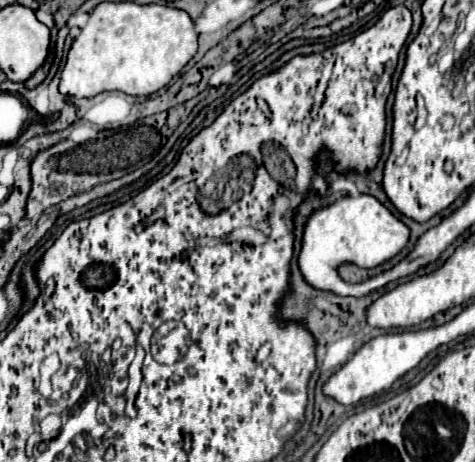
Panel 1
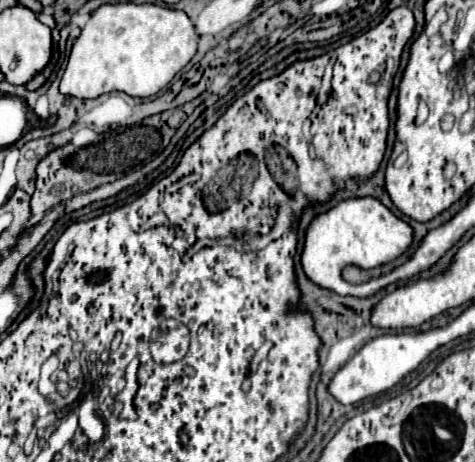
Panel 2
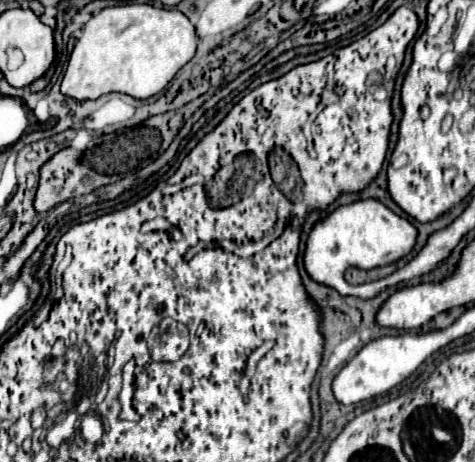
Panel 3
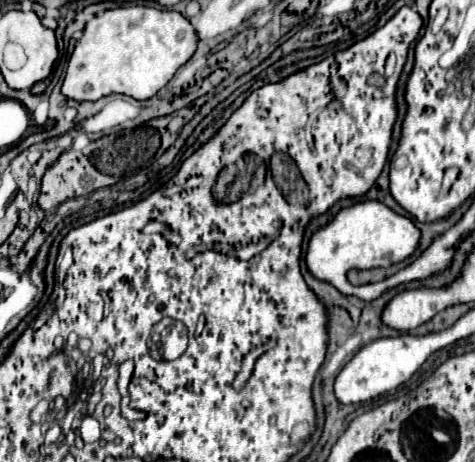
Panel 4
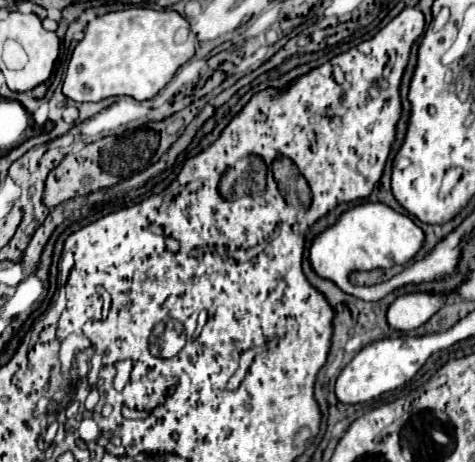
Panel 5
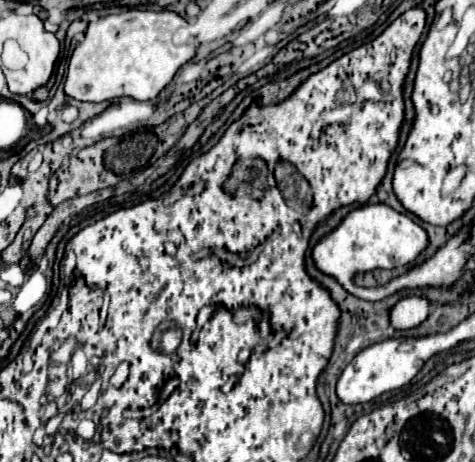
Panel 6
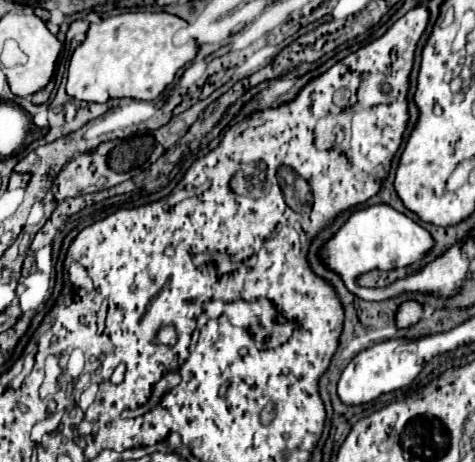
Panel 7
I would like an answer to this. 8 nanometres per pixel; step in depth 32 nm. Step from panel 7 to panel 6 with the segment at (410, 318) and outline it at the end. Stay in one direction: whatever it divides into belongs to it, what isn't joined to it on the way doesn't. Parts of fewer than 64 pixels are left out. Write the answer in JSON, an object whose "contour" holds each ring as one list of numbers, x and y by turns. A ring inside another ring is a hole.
{"contour":[[406,296,400,298,390,310,390,324,394,329,411,330,422,324,432,312,430,300,424,296]]}

